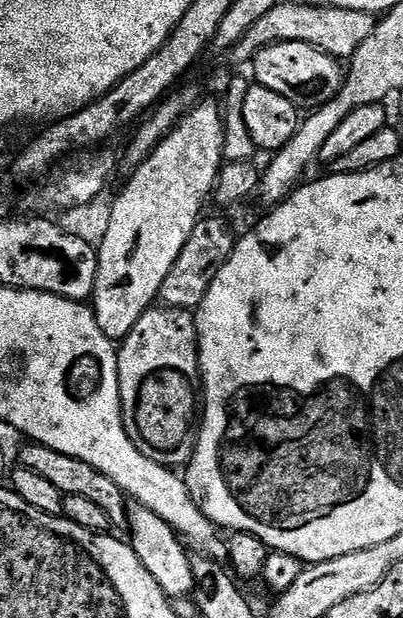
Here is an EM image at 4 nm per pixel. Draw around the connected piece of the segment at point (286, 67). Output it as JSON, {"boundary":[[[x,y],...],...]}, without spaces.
{"boundary":[[[275,41],[256,53],[250,69],[256,73],[255,81],[259,85],[270,88],[270,92],[278,92],[278,96],[286,96],[300,108],[324,106],[334,100],[346,77],[345,67],[337,59],[305,42]]]}

